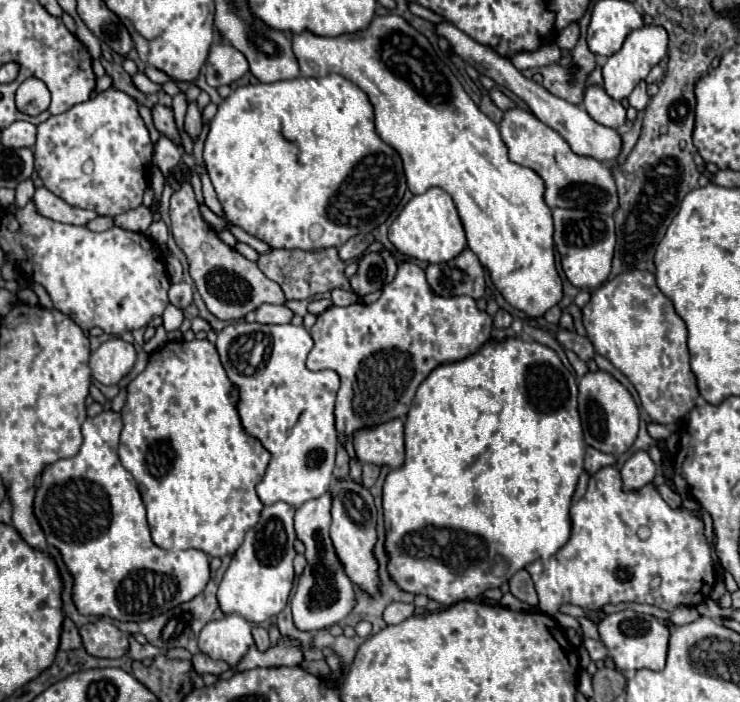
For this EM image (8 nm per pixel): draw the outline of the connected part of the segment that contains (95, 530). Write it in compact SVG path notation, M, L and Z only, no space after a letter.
M103 411L83 423L83 445L79 453L71 459L59 459L43 471L35 495L35 517L47 535L47 543L61 551L65 565L75 577L73 601L79 613L117 621L143 621L199 595L209 583L209 557L199 549L171 553L153 543L139 489L117 455L121 427L121 413L113 411Z

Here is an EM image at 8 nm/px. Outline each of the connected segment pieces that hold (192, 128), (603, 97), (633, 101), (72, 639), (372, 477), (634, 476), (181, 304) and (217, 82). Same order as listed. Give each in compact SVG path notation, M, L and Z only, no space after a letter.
M189 103L187 115L185 115L185 133L193 141L197 141L197 137L201 135L201 129L203 129L203 119L201 119L201 113L197 109L197 103Z
M597 85L589 87L583 97L583 107L591 115L591 119L595 119L597 123L601 123L605 127L617 129L627 123L625 107L619 101L613 101L603 91L603 87L597 87Z
M643 81L643 83L639 83L639 85L633 89L633 93L629 95L629 105L635 107L637 111L641 111L641 109L645 109L647 101L649 101L649 95L647 95L647 83Z
M67 617L63 621L63 633L61 633L61 649L79 649L83 643L81 643L81 635L77 631L77 627L73 625L73 621Z
M363 465L363 485L367 489L371 489L375 485L377 477L379 477L379 467L377 465Z
M647 451L633 453L621 467L623 491L639 491L649 485L655 477L655 463L647 455Z
M185 281L173 283L169 287L169 303L179 309L187 309L193 303L193 287L187 285Z
M215 41L211 45L205 65L205 77L211 87L229 85L231 81L237 81L243 73L247 73L247 69L247 59L229 43Z

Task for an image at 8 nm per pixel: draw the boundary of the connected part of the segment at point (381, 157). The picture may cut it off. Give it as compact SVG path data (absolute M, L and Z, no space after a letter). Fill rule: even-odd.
M337 73L327 77L297 77L271 85L257 83L239 87L233 95L223 99L217 115L211 119L203 159L227 219L277 249L313 251L323 247L341 247L347 239L359 233L371 233L375 227L385 223L407 189L399 153L385 145L375 133L373 107L367 95L355 83ZM263 107L271 107L271 111L263 115ZM285 117L303 121L297 125L293 123L293 127L311 135L317 135L319 127L325 125L325 143L287 143L283 139Z

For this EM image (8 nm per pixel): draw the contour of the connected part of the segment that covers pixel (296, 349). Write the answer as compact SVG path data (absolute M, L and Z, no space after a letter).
M235 321L229 323L217 335L215 343L221 363L229 375L229 379L239 387L239 415L241 423L249 435L257 437L263 447L273 455L265 477L257 485L257 495L263 505L271 505L277 501L291 503L293 507L301 507L305 501L323 495L333 479L333 465L337 453L337 431L335 431L335 393L339 389L339 375L335 371L309 371L305 367L305 359L313 349L313 339L305 327L289 325L261 325Z

